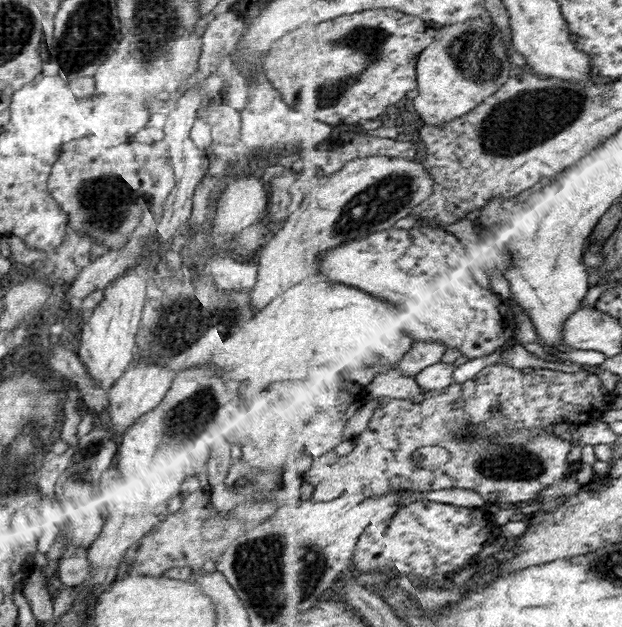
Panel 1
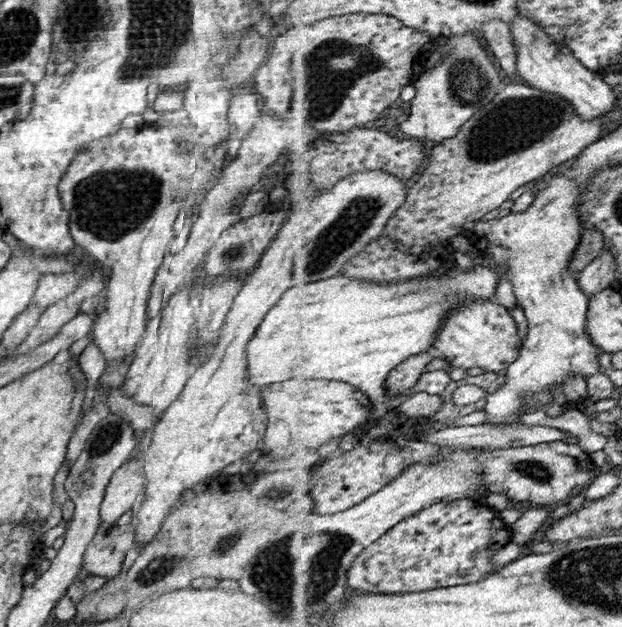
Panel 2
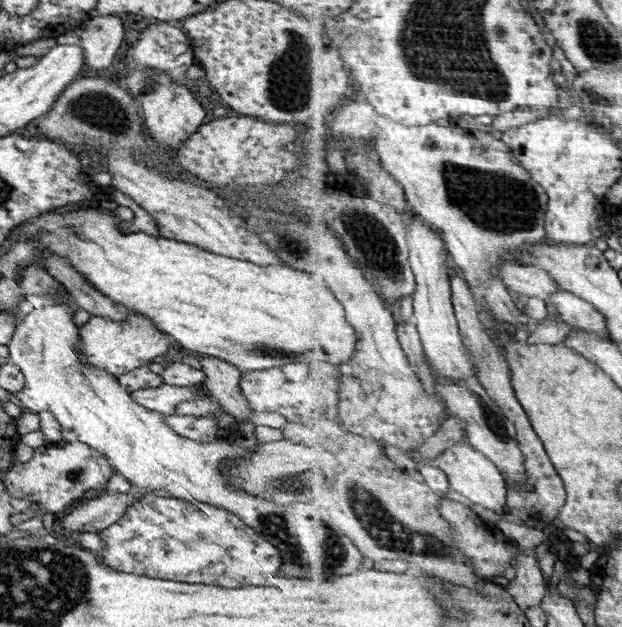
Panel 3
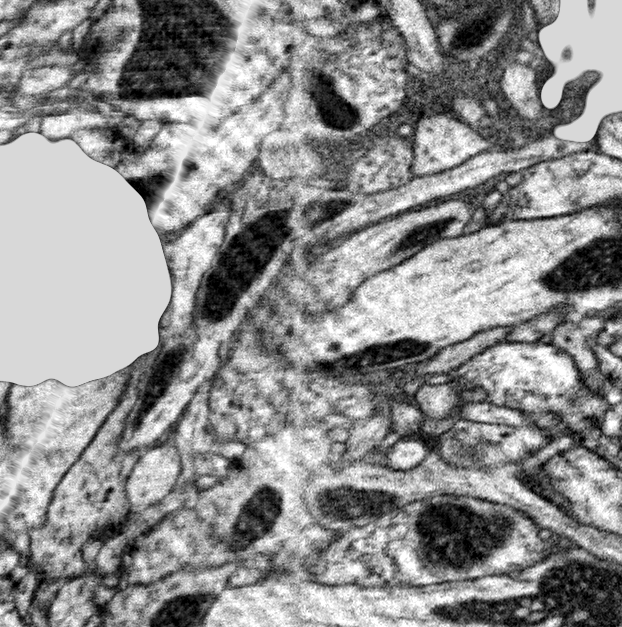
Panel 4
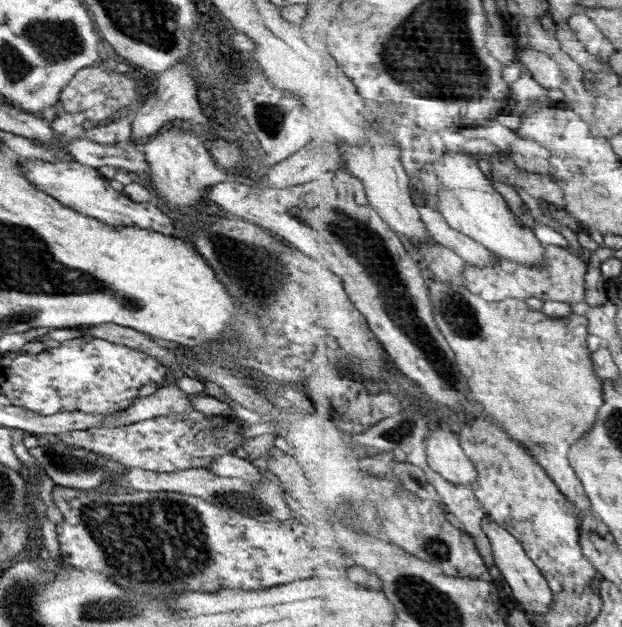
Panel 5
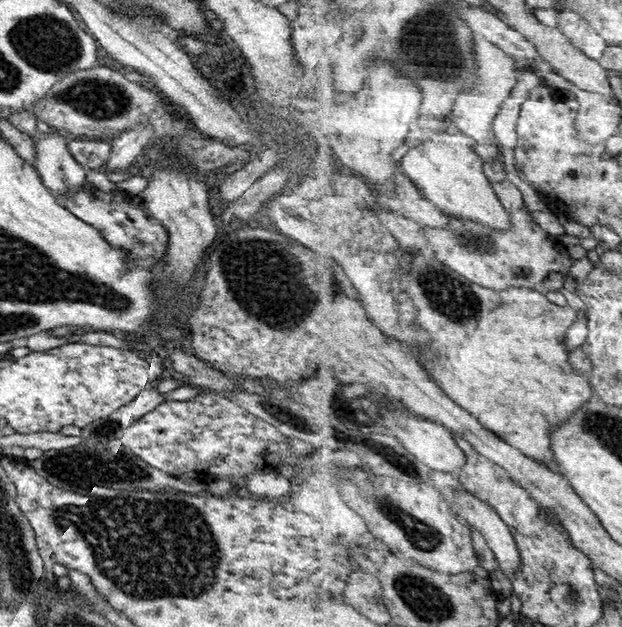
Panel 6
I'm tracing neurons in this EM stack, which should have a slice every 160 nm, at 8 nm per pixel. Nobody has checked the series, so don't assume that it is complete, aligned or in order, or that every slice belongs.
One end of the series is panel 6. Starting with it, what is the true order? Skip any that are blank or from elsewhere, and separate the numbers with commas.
6, 5, 4, 3, 2, 1

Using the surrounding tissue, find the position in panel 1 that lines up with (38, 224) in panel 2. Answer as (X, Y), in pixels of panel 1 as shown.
(37, 223)

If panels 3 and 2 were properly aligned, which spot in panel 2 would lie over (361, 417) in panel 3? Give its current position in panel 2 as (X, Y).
(254, 432)

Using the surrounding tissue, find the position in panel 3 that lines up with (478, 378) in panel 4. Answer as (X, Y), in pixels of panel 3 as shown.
(135, 367)

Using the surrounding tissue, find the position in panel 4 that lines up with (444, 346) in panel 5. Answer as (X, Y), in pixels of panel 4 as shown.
(174, 351)

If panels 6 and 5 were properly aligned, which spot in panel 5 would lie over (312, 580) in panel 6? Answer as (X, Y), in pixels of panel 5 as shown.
(309, 586)

